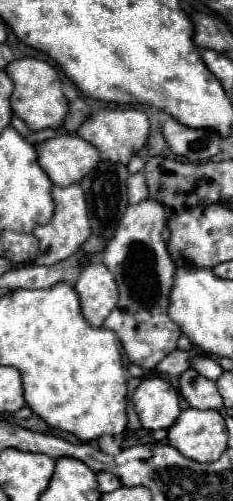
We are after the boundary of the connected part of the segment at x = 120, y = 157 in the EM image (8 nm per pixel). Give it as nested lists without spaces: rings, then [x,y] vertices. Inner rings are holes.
[[[135,108],[99,110],[87,122],[83,122],[81,128],[77,130],[77,134],[81,138],[85,138],[93,146],[97,146],[103,160],[115,162],[115,164],[127,164],[141,148],[145,148],[145,144],[149,140],[149,132],[151,132],[149,118],[145,116],[145,112],[135,110]]]

